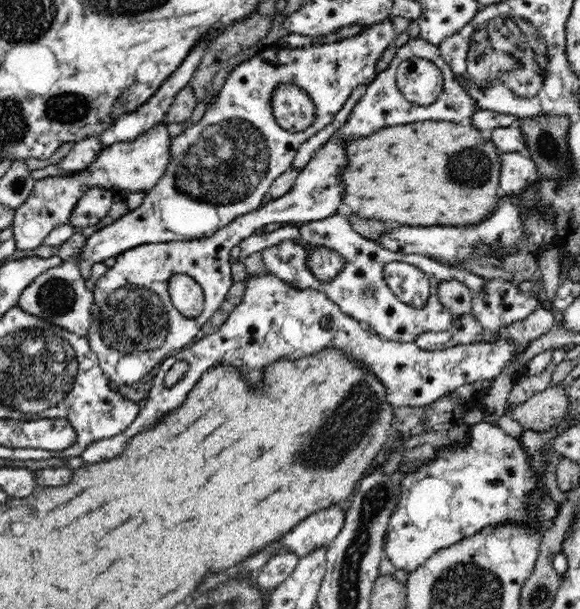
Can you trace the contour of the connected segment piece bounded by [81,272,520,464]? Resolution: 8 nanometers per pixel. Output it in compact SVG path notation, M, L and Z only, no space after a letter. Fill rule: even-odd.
M271 273L250 275L245 286L244 297L216 332L204 336L188 348L178 350L161 362L144 408L139 410L124 432L93 442L82 453L85 464L120 456L133 436L147 431L166 413L180 408L200 377L216 365L232 365L246 376L250 386L260 386L264 380L264 368L268 364L276 360L298 360L300 356L322 352L324 348L336 348L382 381L387 401L393 407L424 407L469 382L492 381L502 377L505 365L520 354L517 352L519 344L509 338L492 338L486 342L425 351L414 342L396 342L382 338L358 320L341 312L340 307L324 293L294 289ZM178 361L186 362L188 370L174 386L166 388L166 372ZM246 364L250 366L250 370L246 370Z

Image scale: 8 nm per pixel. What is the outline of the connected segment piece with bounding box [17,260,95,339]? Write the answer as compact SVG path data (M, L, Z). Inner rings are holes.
M66 260L58 268L50 268L44 274L38 276L20 296L18 306L28 314L48 320L51 324L60 326L67 332L89 338L92 328L92 307L94 292L89 291L85 286L85 279L80 274L77 262Z

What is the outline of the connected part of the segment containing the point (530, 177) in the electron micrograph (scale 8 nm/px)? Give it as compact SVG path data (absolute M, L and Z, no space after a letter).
M499 151L502 166L500 166L500 188L497 193L500 197L506 194L516 194L528 190L530 186L538 184L540 175L530 156L521 152Z

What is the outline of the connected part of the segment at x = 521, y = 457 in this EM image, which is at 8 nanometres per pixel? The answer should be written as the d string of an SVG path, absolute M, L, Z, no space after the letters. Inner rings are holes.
M486 422L468 426L464 439L466 442L427 449L430 459L426 459L422 466L396 476L400 490L390 516L383 549L385 556L397 569L414 572L434 552L493 525L502 525L504 522L523 522L528 525L533 516L533 520L537 518L544 529L550 526L552 518L556 516L558 504L548 495L541 499L536 495L536 477L530 469L528 457L520 450L518 439L506 435L498 425Z

